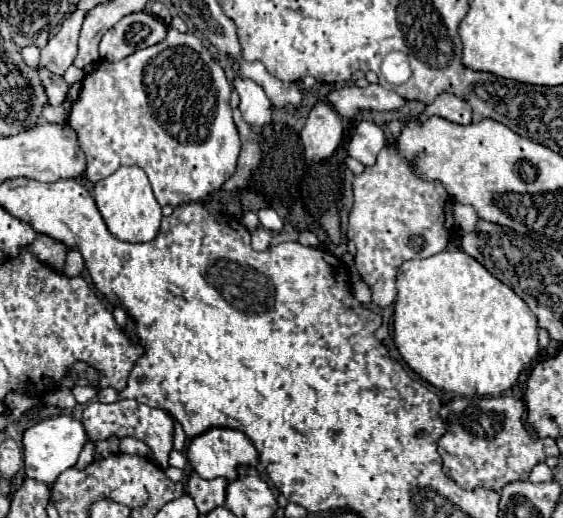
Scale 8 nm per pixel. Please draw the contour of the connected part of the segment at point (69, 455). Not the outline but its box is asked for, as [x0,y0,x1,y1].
[23,414,87,484]

